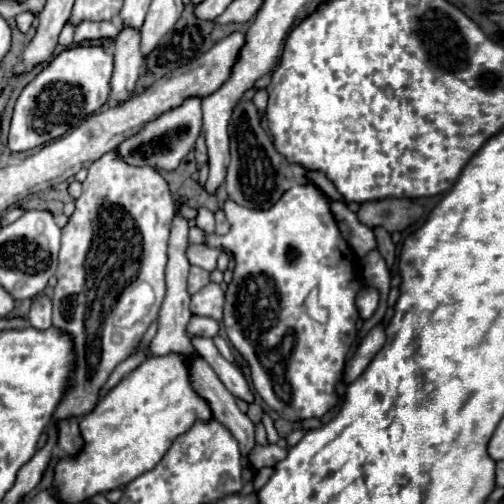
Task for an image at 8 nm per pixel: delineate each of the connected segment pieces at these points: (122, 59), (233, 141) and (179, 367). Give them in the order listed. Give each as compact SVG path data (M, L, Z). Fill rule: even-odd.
M124 27L114 43L114 75L110 79L110 97L114 101L128 101L142 71L140 31Z
M240 99L232 111L228 123L228 137L230 137L230 167L226 177L226 191L230 199L248 209L270 209L284 191L294 185L308 185L308 171L302 165L288 163L274 147L270 135L264 131L260 113L256 105L248 99Z
M170 353L162 357L146 357L140 367L136 367L130 375L126 375L114 389L110 389L100 403L94 407L94 411L86 417L80 419L80 433L86 441L84 451L76 455L76 459L62 459L56 465L56 483L60 499L64 503L80 503L96 493L106 493L118 487L128 485L132 479L138 475L150 471L168 451L172 441L188 431L194 421L210 421L212 411L206 399L202 399L192 383L190 383L190 361L194 355L180 355L180 353Z

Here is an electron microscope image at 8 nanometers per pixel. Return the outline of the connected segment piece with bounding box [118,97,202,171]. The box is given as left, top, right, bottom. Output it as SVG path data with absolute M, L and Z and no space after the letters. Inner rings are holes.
M190 97L180 107L160 115L160 119L148 123L144 131L134 135L132 139L126 139L118 147L120 157L132 165L150 165L154 169L166 169L166 171L176 169L186 159L188 151L194 149L194 141L198 133L202 131L202 107L200 105L202 105L202 99Z

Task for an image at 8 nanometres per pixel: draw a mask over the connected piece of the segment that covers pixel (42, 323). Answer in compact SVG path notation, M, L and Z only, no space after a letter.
M38 295L32 301L28 323L36 329L48 329L52 325L52 301L46 295Z

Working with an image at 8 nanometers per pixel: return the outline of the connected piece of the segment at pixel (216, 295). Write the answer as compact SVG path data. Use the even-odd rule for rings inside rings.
M208 283L204 289L192 295L190 301L192 315L222 321L222 309L224 309L224 291L216 283Z

